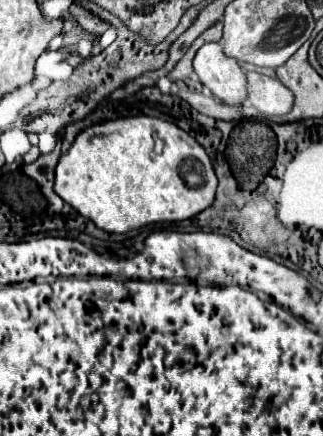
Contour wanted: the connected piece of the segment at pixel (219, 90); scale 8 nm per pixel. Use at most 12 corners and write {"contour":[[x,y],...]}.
{"contour":[[223,44],[193,60],[199,80],[225,104],[247,98],[247,78]]}

